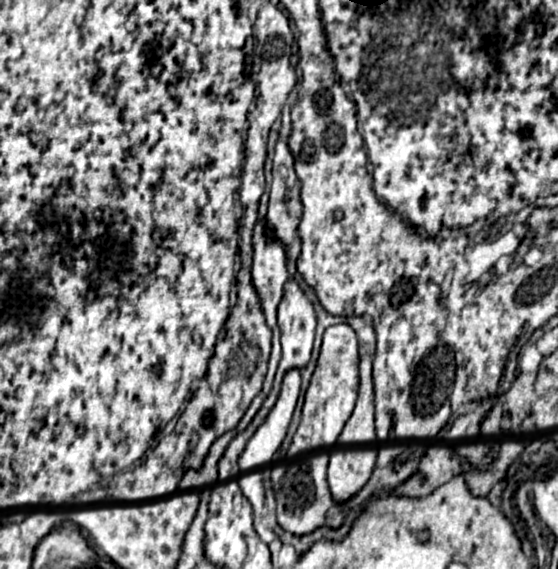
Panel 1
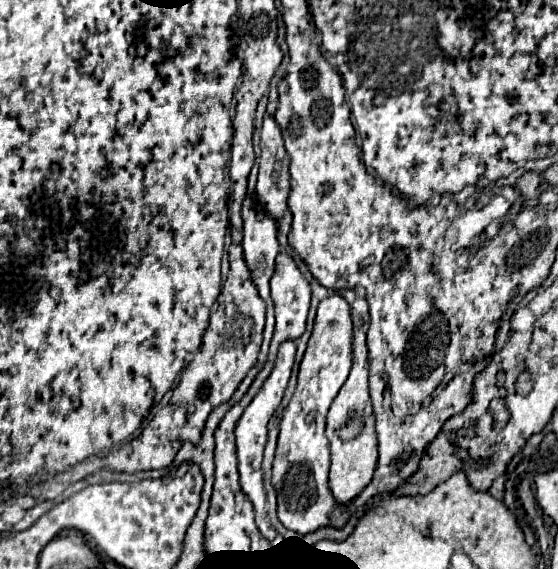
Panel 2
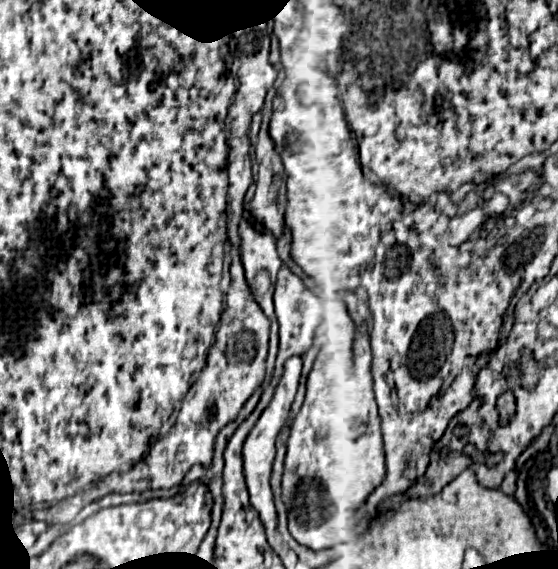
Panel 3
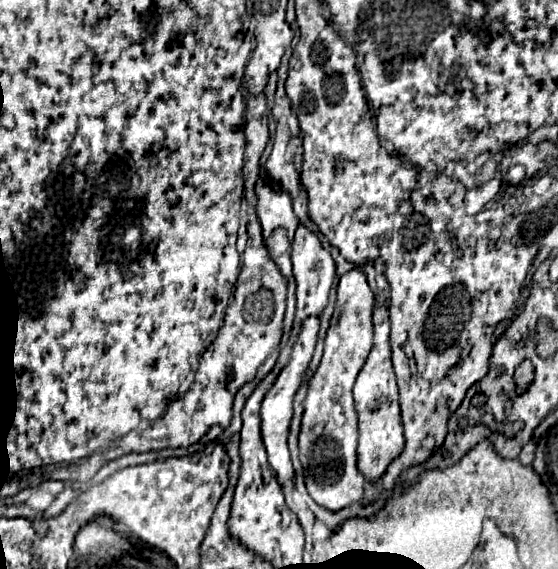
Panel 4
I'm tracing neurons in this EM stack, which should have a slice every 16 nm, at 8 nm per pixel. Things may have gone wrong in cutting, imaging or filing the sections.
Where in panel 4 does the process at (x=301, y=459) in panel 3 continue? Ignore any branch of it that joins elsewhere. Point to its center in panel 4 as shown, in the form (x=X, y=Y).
(x=330, y=402)

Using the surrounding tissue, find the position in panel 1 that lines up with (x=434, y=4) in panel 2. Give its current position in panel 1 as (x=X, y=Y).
(x=449, y=34)

